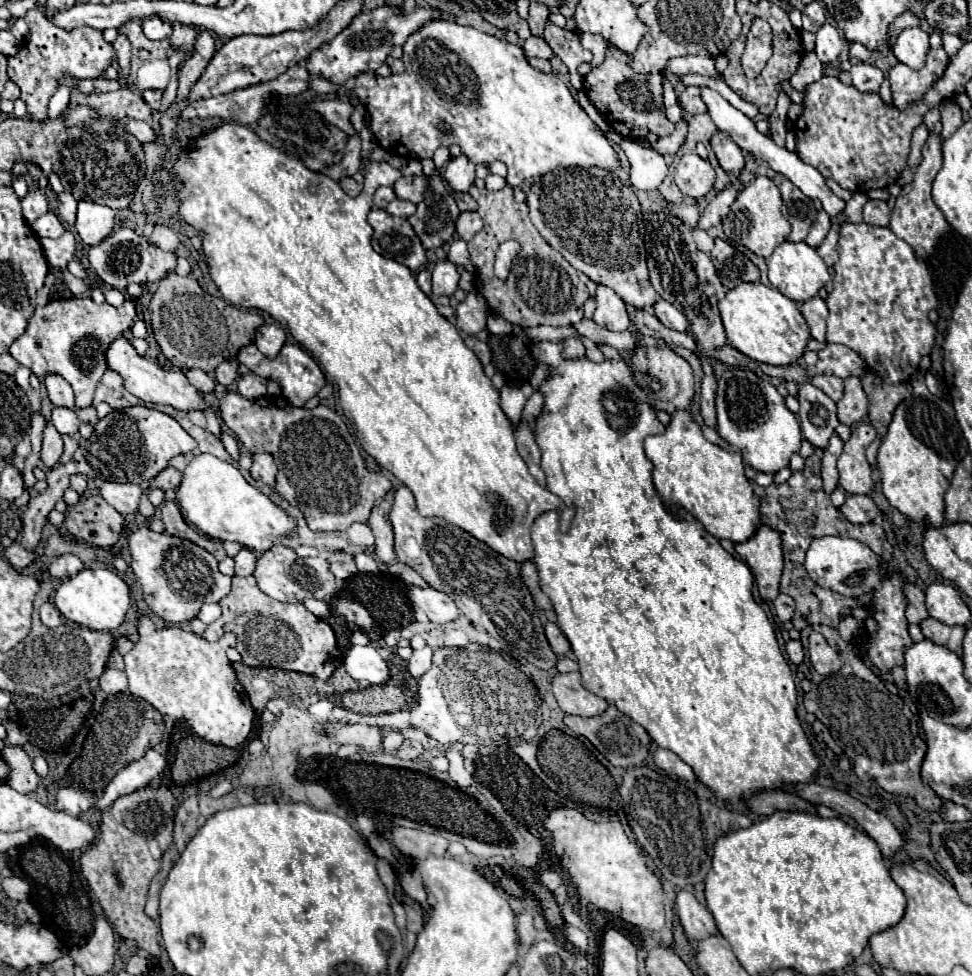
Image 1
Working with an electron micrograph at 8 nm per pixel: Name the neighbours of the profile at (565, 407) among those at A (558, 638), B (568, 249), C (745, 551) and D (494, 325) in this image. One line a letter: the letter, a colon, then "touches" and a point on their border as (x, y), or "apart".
A: touches (565, 636)
B: apart
C: touches (748, 567)
D: apart

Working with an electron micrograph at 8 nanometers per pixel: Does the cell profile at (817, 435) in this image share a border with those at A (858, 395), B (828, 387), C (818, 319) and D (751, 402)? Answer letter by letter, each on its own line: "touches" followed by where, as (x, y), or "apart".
A: touches (836, 413)
B: touches (822, 391)
C: apart
D: touches (800, 427)

